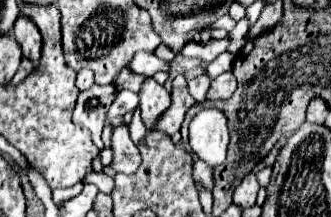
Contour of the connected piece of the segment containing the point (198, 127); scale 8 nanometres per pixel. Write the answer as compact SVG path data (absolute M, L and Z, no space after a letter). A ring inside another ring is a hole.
M219 108L201 110L189 124L189 146L211 168L225 162L229 144L227 118Z

